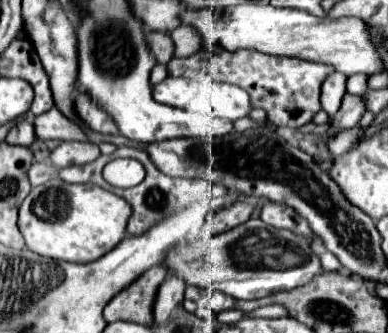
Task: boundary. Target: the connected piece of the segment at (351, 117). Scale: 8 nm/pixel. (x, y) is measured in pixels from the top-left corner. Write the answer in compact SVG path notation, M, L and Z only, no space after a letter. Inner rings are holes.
M345 95L343 97L343 103L341 103L341 109L337 111L337 115L329 121L329 127L331 127L331 135L339 133L339 131L345 131L345 129L351 129L359 123L361 115L365 113L365 103L363 103L363 97L361 95Z

